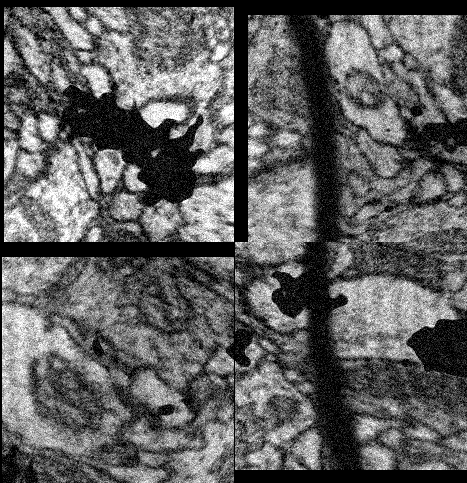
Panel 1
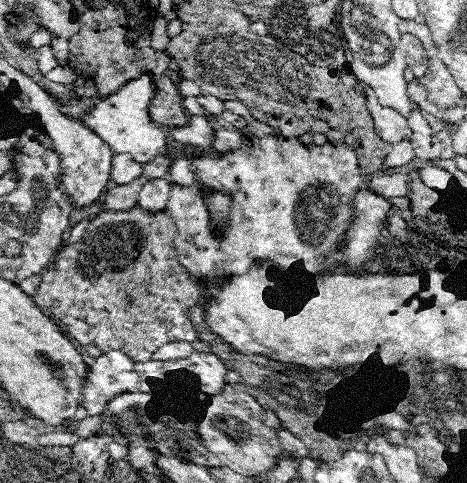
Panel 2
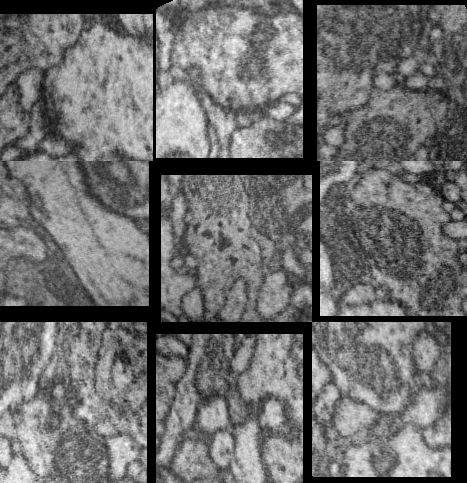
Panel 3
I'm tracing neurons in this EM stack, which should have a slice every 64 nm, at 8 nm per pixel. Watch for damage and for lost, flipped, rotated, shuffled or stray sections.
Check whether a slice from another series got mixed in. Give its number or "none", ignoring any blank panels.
none

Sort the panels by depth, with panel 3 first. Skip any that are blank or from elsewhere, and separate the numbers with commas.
3, 1, 2

